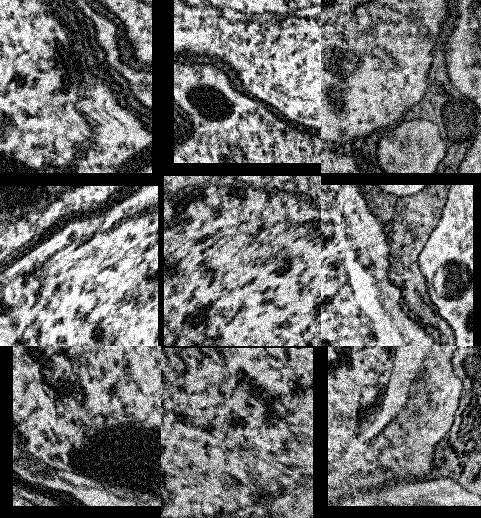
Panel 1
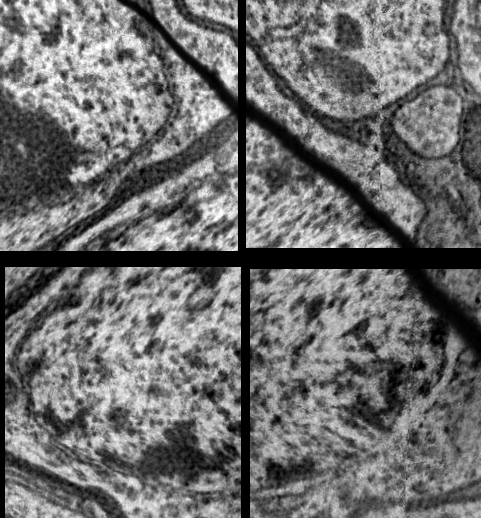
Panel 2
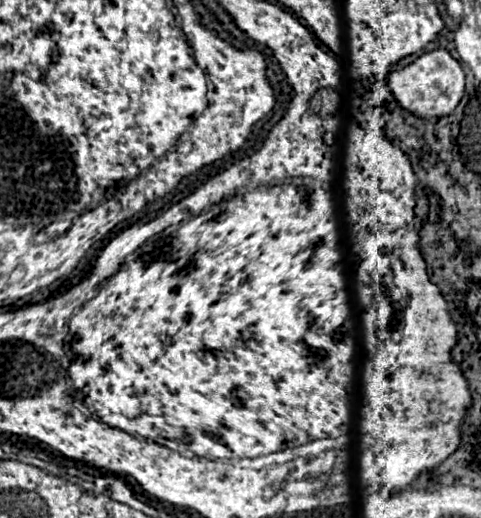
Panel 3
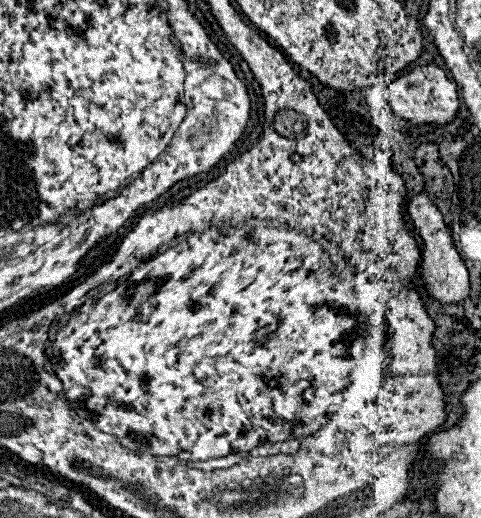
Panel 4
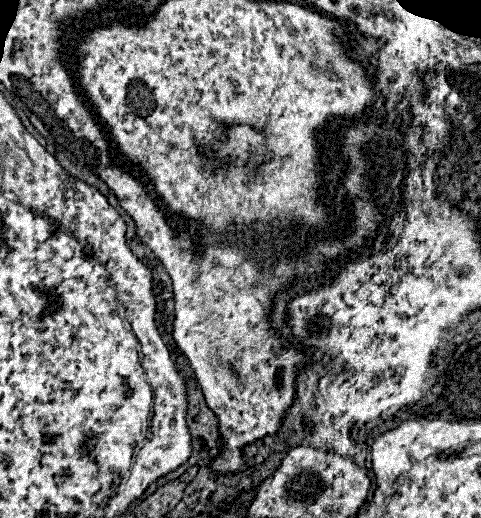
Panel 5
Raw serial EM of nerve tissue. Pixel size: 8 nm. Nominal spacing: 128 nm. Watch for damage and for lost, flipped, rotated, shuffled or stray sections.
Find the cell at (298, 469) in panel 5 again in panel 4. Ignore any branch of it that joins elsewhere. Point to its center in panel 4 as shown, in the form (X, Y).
(426, 97)

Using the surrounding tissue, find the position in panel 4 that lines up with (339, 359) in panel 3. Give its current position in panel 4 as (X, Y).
(287, 380)

